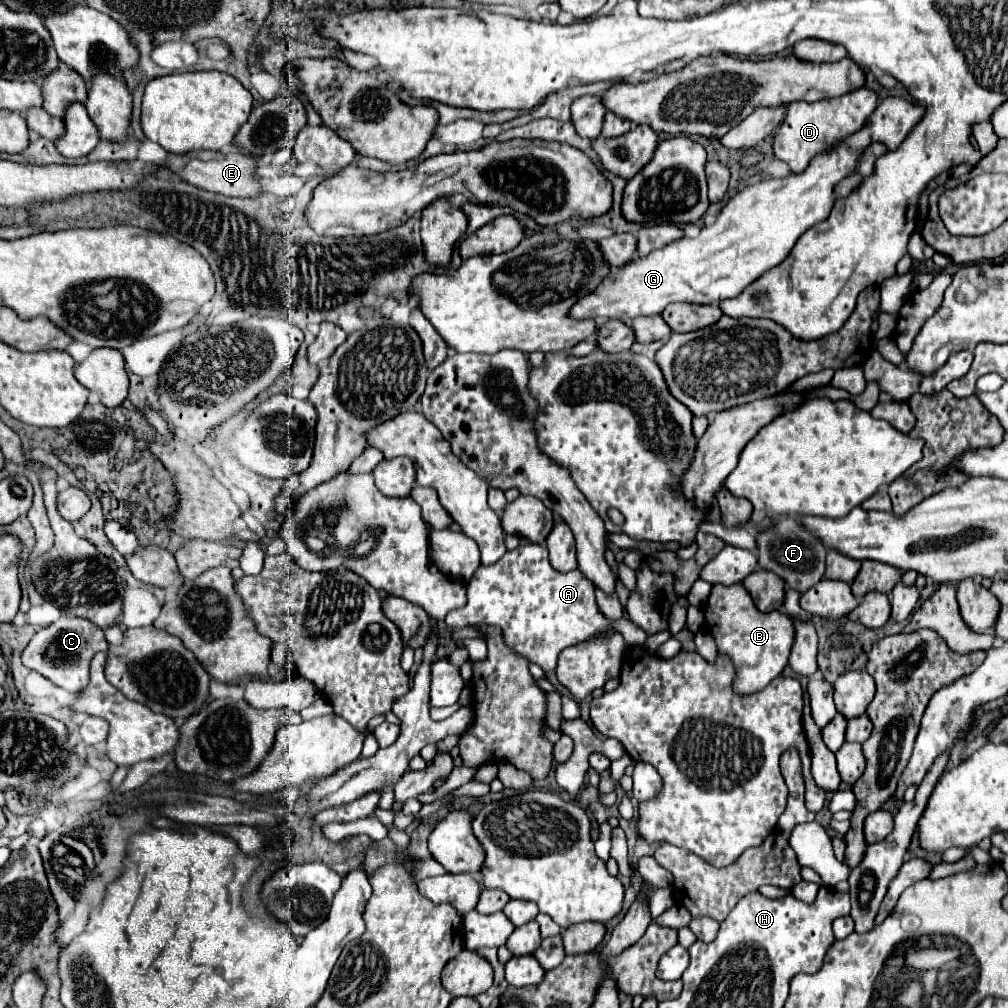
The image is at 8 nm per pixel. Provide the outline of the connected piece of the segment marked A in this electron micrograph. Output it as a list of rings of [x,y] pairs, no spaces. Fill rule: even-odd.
[[[525,543],[515,547],[513,551],[507,551],[497,563],[493,565],[481,565],[477,573],[471,577],[467,585],[467,605],[465,609],[455,609],[445,617],[447,627],[469,627],[469,625],[495,625],[503,633],[505,645],[527,657],[529,661],[537,663],[543,671],[551,671],[557,667],[557,657],[563,649],[601,637],[605,633],[621,633],[625,643],[631,645],[643,645],[647,639],[647,633],[639,629],[629,618],[622,617],[620,620],[607,619],[598,609],[595,596],[595,587],[578,569],[569,573],[557,573],[547,557],[547,549],[537,543]]]

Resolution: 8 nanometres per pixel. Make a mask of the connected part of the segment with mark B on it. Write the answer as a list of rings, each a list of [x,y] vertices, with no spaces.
[[[741,583],[731,587],[723,585],[713,587],[709,601],[705,605],[705,621],[711,629],[711,635],[717,641],[717,651],[731,657],[735,665],[737,677],[733,689],[737,693],[761,691],[785,669],[795,637],[795,627],[791,617],[779,611],[771,613],[757,611],[751,595]]]

